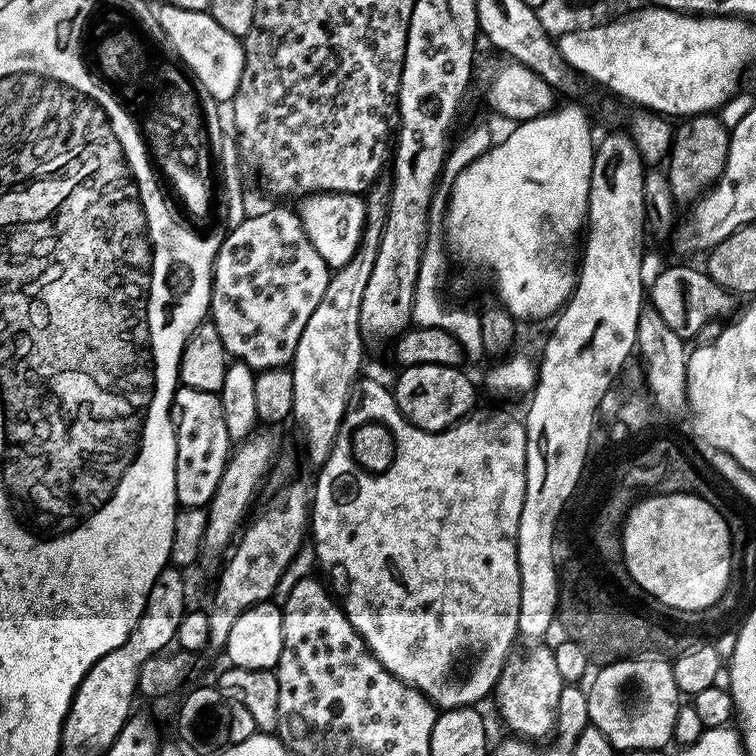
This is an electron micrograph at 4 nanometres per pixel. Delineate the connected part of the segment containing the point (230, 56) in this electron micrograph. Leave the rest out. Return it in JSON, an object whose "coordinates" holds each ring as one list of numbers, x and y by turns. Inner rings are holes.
{"coordinates":[[161,3,155,9,160,29,174,46,174,50,182,58,182,62,192,73,197,85,210,93,217,102,230,102,242,82,244,69,244,46,241,37,230,34,209,12,194,10,178,10,178,6]]}

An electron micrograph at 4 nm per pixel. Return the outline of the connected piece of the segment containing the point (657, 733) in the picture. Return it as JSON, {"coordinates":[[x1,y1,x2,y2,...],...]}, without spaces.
{"coordinates":[[664,658,616,660,603,665,586,689,591,727,602,730,617,750,650,748,659,750,672,740,674,714,678,714,682,694,674,682,671,663]]}

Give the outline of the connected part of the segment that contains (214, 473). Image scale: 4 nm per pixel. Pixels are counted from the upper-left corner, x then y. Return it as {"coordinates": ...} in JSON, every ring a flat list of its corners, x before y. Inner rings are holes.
{"coordinates":[[177,387,174,401,176,425,176,469,174,490,176,503,180,508,203,508,214,498,218,482,228,465,228,458,234,448,234,441,226,430,226,414,222,402,215,392]]}

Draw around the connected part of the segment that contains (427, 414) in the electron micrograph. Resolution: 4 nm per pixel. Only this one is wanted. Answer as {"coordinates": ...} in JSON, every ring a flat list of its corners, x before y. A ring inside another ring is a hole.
{"coordinates":[[414,365,405,367,394,384,396,405,411,424,428,432,443,432,457,420,463,420,473,411,476,388,472,380,459,367,450,365]]}

